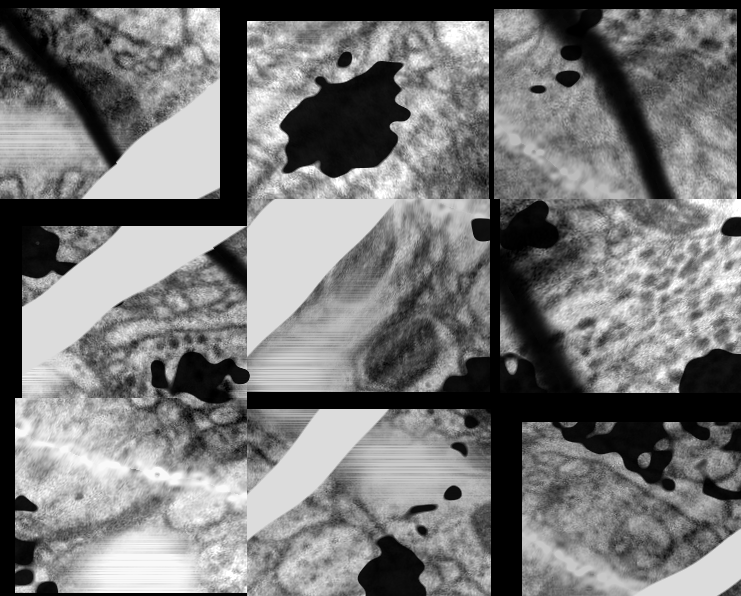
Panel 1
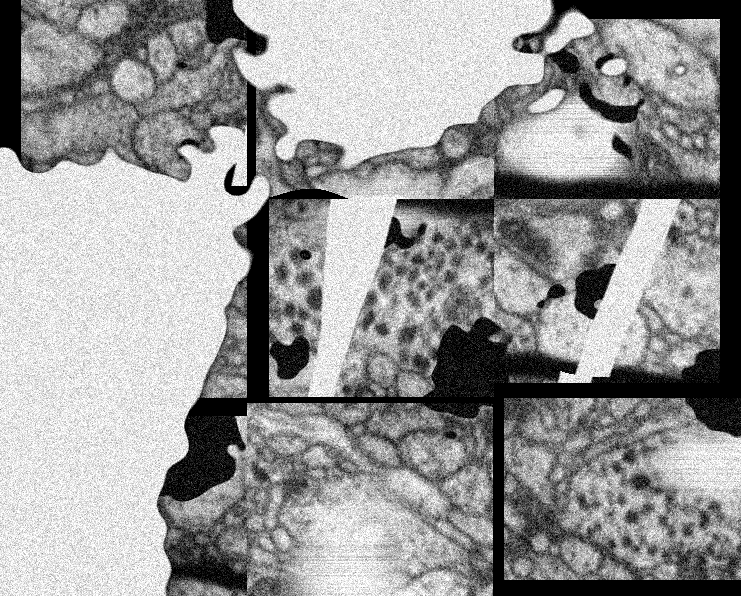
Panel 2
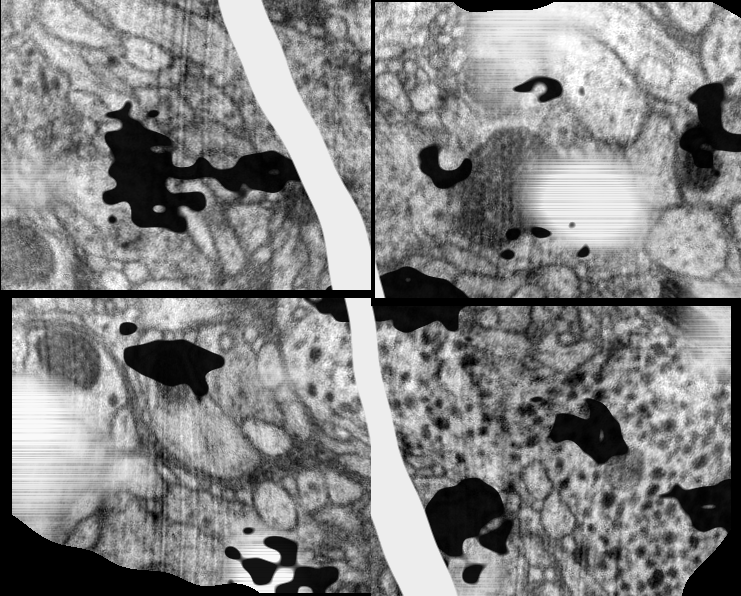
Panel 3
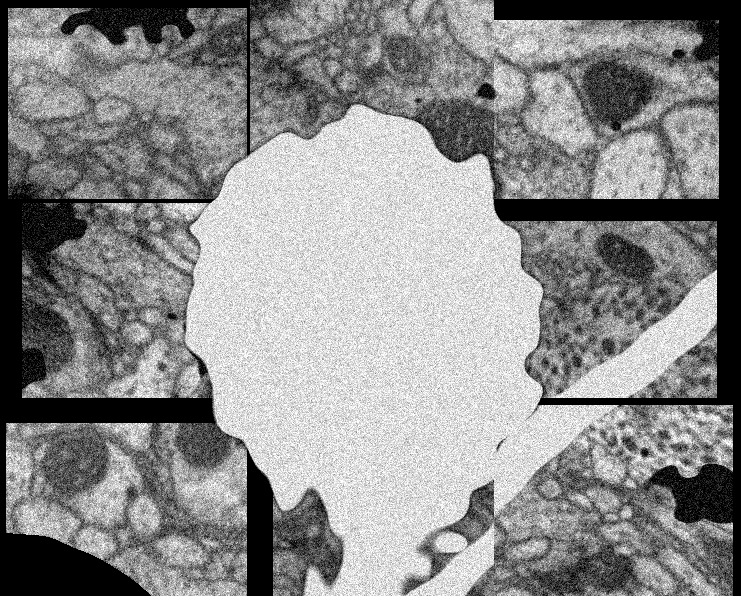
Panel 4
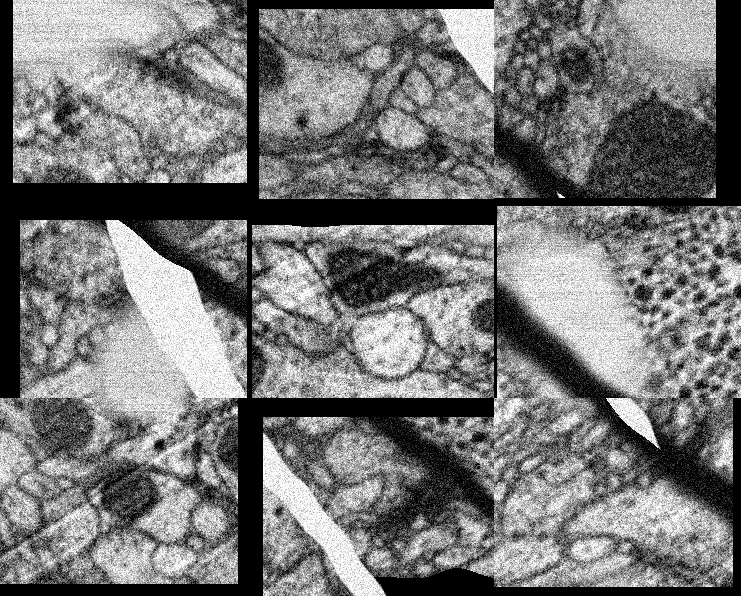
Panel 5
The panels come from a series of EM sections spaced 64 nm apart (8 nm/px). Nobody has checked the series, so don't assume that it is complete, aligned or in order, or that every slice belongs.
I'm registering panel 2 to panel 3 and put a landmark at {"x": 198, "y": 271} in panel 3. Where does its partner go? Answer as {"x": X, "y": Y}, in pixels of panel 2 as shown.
{"x": 452, "y": 552}

